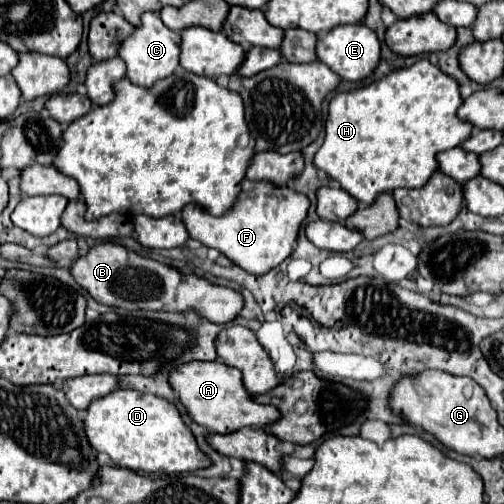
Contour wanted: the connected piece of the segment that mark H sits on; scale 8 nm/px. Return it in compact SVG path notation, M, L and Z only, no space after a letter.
M419 59L417 63L413 63L413 65L407 67L407 69L405 69L405 67L403 67L403 69L397 69L397 71L393 71L393 73L385 75L383 79L373 81L373 83L367 85L367 87L359 87L359 89L353 89L353 91L339 91L339 93L335 93L335 97L329 101L327 121L325 121L325 141L323 141L323 145L319 147L319 151L315 153L315 157L313 157L313 165L315 165L317 169L325 171L331 179L339 181L341 187L343 187L349 195L353 195L359 203L363 203L363 205L371 205L371 203L377 199L377 193L383 193L383 191L393 191L393 189L397 189L397 187L421 187L421 185L425 185L427 177L431 177L433 171L437 169L437 159L435 159L435 155L437 155L439 151L459 147L461 141L465 141L465 137L469 137L469 133L471 133L471 129L473 129L471 123L465 123L465 121L457 119L457 109L459 109L461 103L463 103L463 99L461 99L461 95L459 95L459 85L457 85L457 81L451 79L449 75L445 75L439 67L435 67L435 65L429 63L427 59Z

